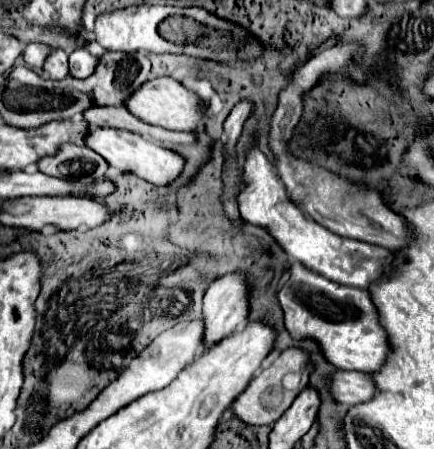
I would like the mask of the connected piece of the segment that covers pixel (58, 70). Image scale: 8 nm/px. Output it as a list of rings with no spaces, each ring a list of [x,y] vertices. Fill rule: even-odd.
[[[55,50],[55,52],[51,52],[51,56],[47,58],[47,62],[45,62],[43,68],[49,72],[51,80],[63,80],[63,78],[67,78],[67,76],[69,76],[67,54],[65,54],[63,50]]]

